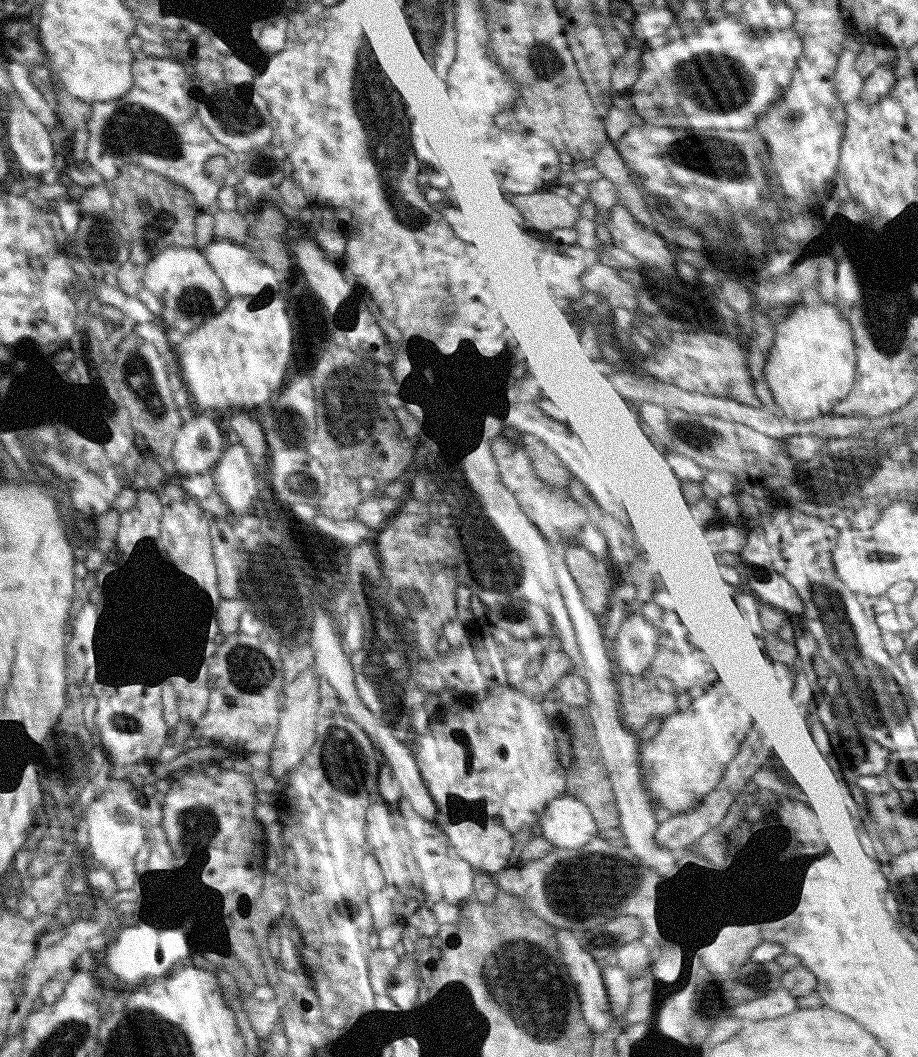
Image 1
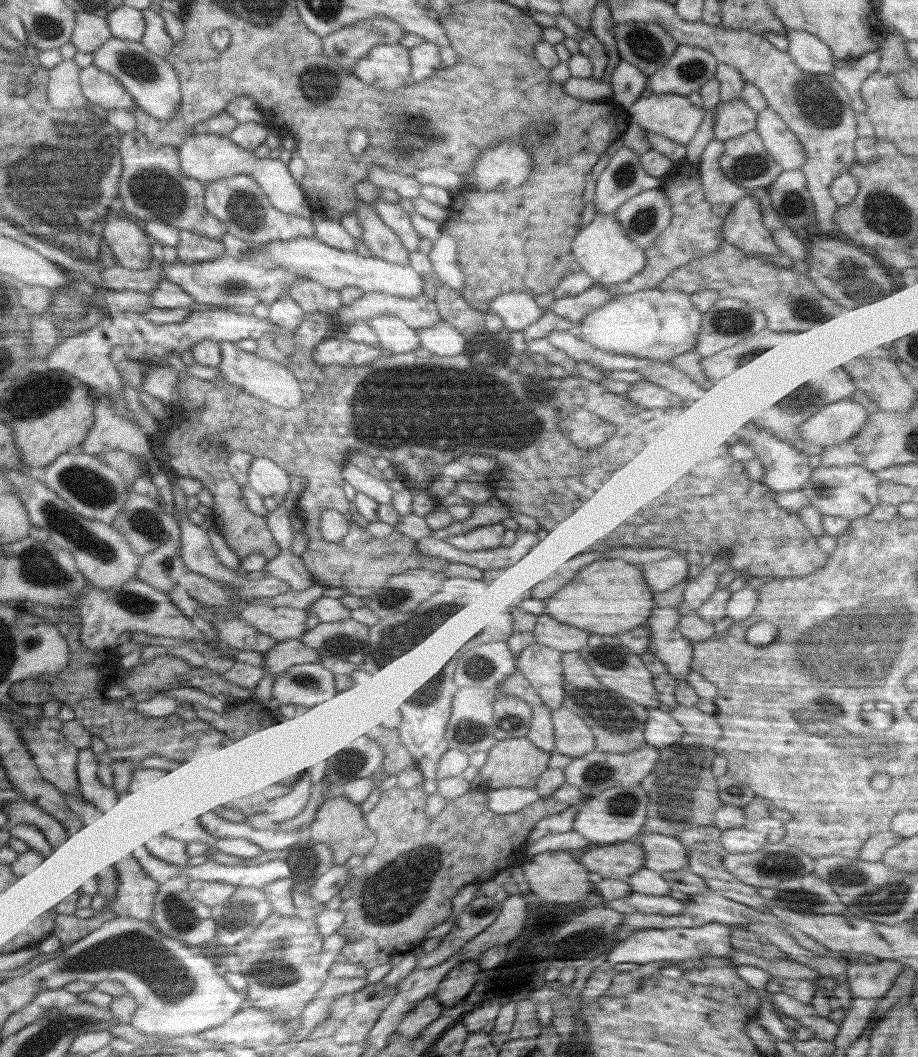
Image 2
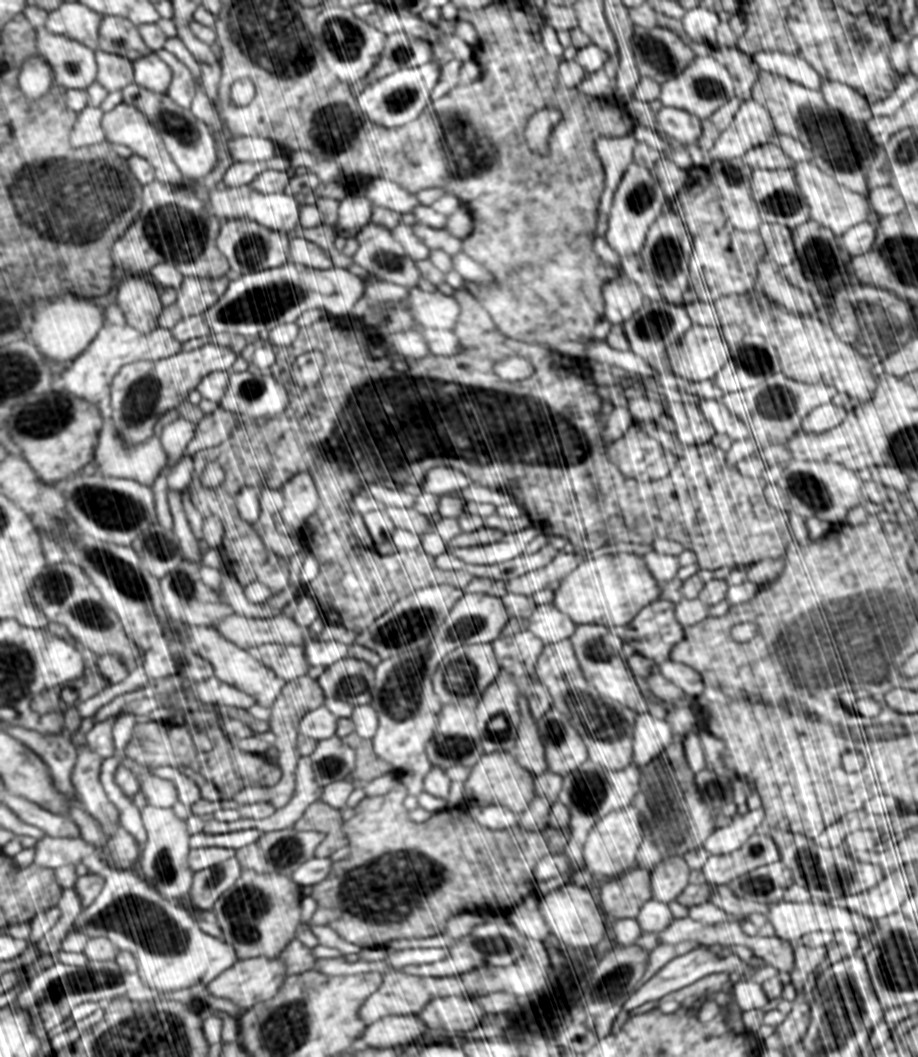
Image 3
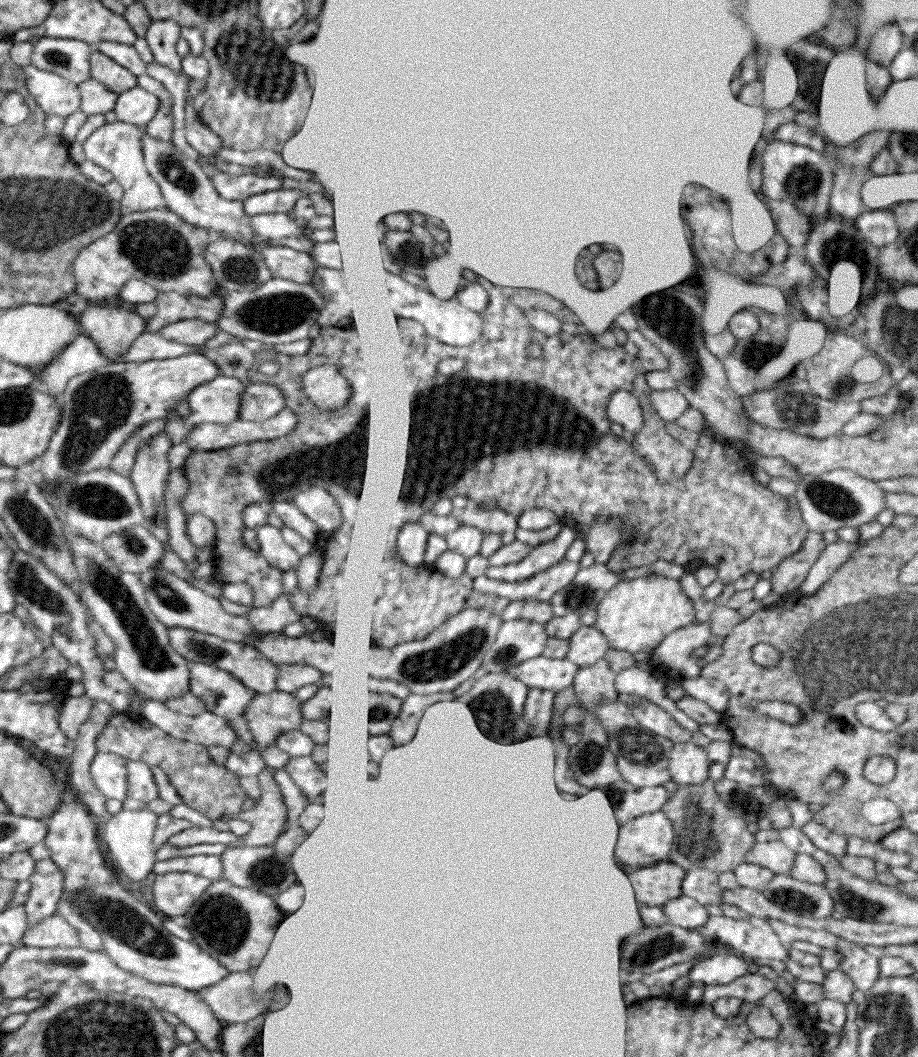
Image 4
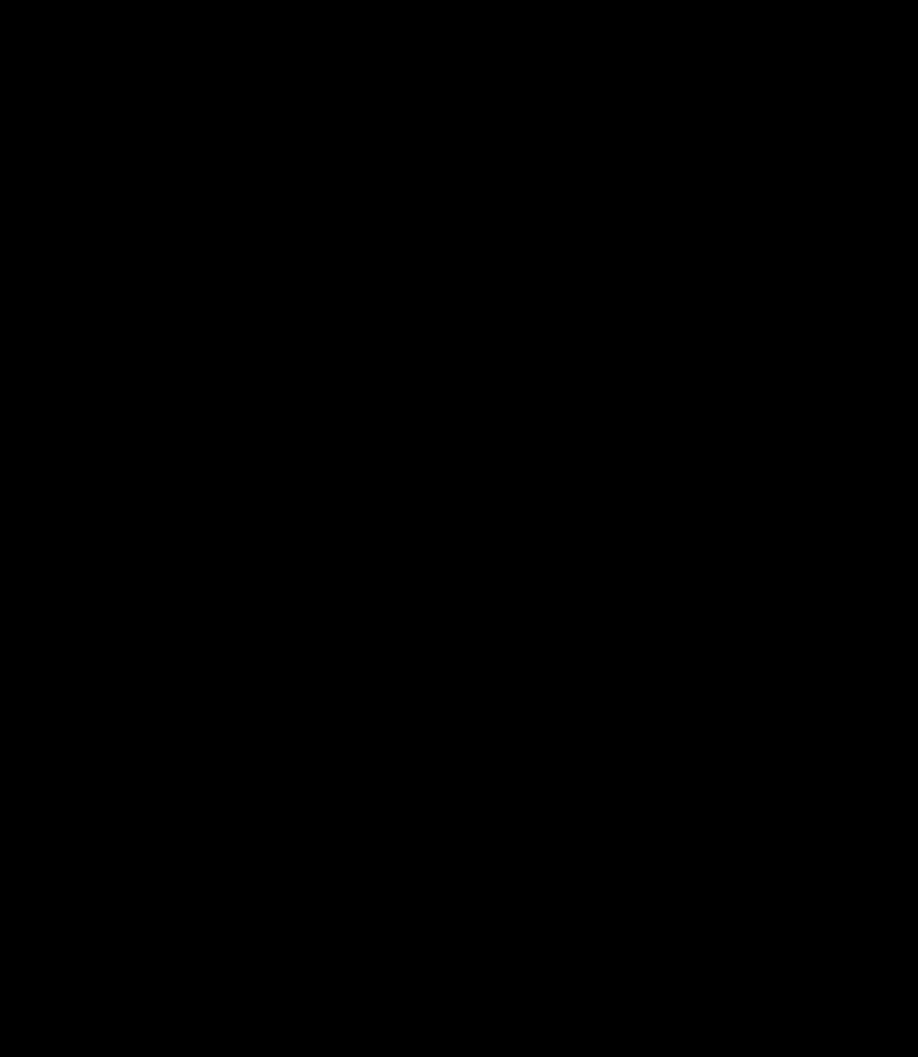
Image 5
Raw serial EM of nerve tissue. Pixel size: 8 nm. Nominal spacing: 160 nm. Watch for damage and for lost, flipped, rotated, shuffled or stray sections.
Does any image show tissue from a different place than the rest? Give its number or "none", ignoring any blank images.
1

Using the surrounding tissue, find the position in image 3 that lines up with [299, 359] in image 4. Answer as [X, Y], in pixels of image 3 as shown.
[287, 351]

